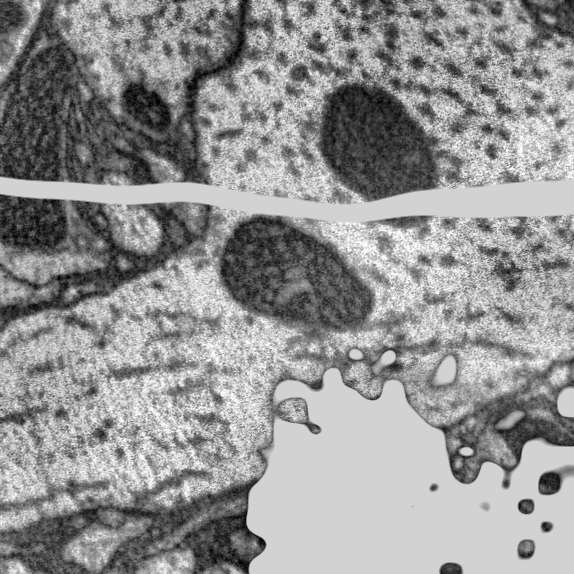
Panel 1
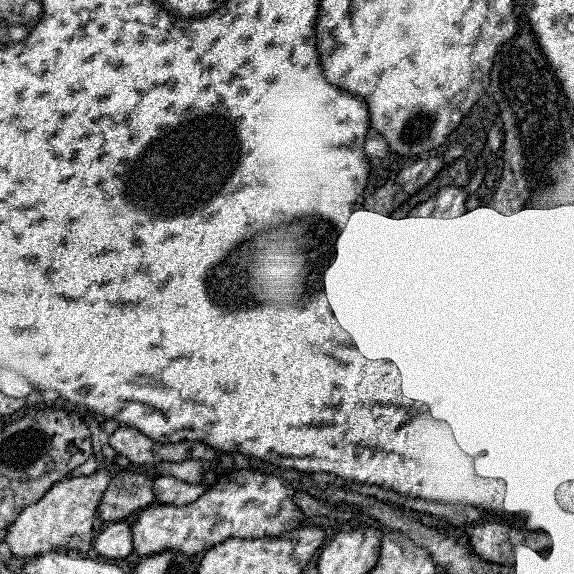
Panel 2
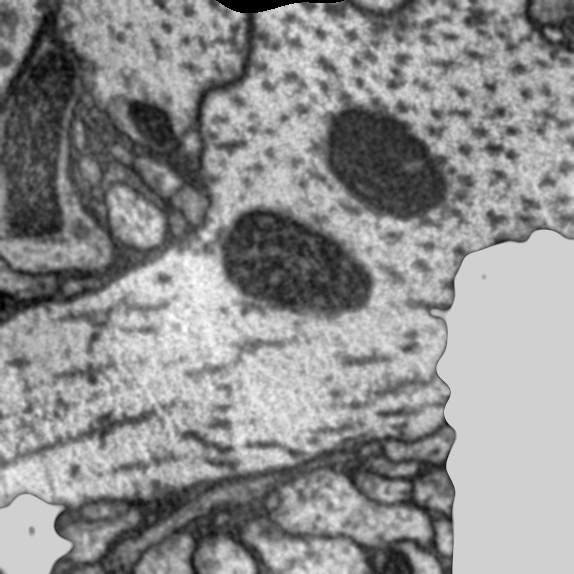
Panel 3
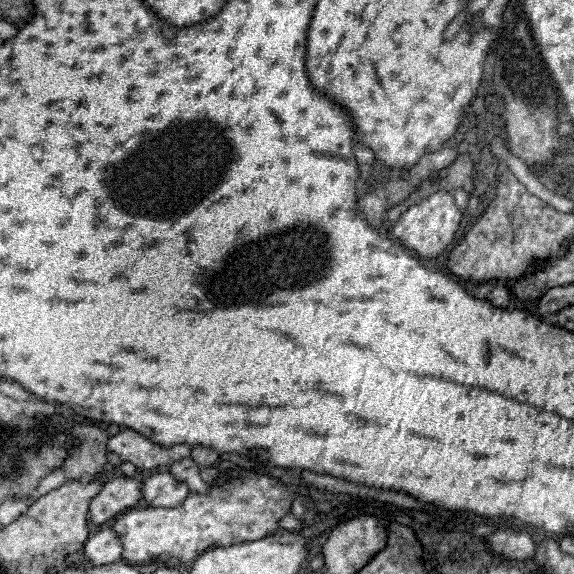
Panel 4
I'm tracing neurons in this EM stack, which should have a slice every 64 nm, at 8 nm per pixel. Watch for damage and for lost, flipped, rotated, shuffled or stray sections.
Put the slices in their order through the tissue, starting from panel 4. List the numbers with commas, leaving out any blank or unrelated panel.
4, 2, 3, 1

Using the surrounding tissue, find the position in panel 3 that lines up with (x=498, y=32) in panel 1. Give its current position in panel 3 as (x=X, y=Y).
(x=499, y=49)

